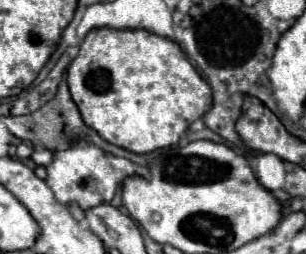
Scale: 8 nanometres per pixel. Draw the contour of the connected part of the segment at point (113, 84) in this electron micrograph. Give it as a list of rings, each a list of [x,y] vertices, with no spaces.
[[[93,29],[79,45],[79,55],[67,71],[69,93],[81,111],[87,127],[95,129],[105,141],[123,147],[131,153],[151,153],[161,147],[179,143],[187,127],[199,119],[211,105],[211,87],[201,79],[179,45],[151,31],[115,31]]]

